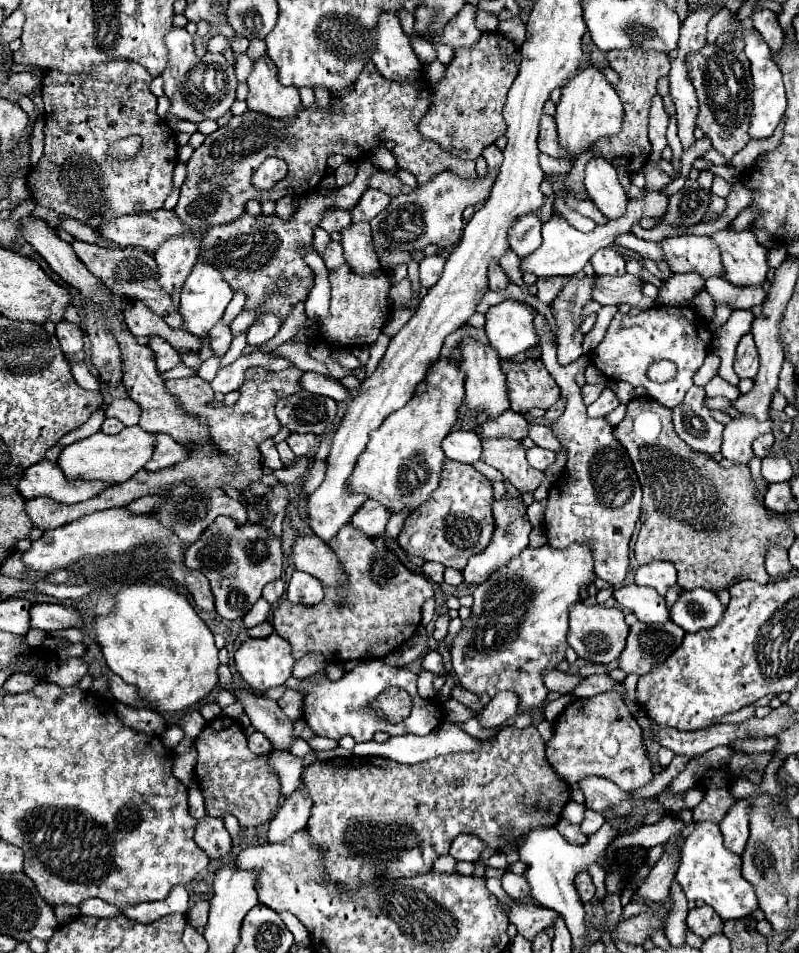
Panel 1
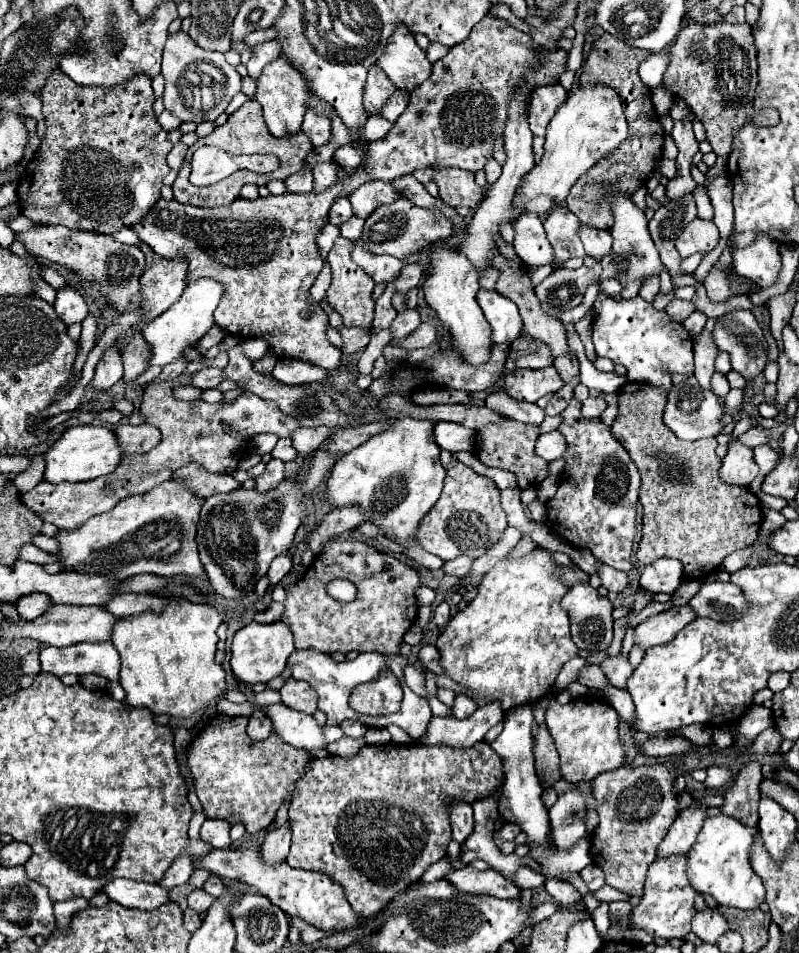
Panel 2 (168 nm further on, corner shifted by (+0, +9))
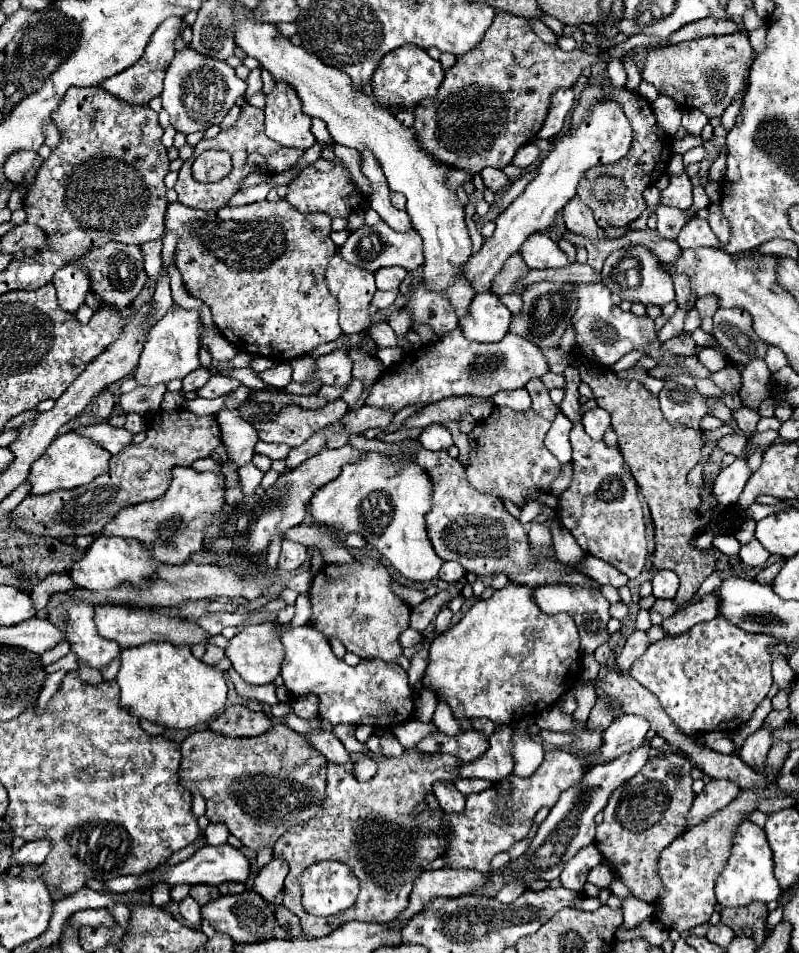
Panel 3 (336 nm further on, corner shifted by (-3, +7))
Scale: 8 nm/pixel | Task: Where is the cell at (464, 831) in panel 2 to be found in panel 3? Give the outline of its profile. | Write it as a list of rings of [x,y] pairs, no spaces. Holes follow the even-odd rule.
[[[435,782],[433,794],[443,812],[447,812],[447,814],[465,812],[465,796],[451,782]]]

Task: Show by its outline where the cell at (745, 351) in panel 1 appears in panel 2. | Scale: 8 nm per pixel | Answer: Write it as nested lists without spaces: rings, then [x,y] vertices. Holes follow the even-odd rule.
[[[734,310],[726,316],[720,316],[718,322],[714,324],[712,336],[714,336],[716,346],[722,352],[730,354],[732,370],[742,374],[746,380],[754,380],[764,370],[764,364],[768,360],[768,344],[766,344],[766,336],[764,336],[762,328],[758,326],[758,322],[750,310]]]

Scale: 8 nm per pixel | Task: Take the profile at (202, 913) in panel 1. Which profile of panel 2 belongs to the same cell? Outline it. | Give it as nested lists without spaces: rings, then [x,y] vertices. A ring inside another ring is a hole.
[[[194,890],[188,894],[188,906],[198,914],[204,914],[212,906],[212,902],[214,902],[214,896],[210,896],[204,890]]]

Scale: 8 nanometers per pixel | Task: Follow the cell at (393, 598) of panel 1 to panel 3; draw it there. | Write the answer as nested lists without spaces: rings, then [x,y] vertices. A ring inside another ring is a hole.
[[[365,554],[355,556],[353,562],[349,564],[323,566],[323,570],[319,570],[319,574],[313,578],[313,584],[309,588],[309,602],[313,608],[311,626],[317,628],[327,640],[333,638],[341,640],[349,652],[361,658],[379,658],[385,660],[387,664],[397,664],[397,656],[403,654],[403,646],[399,644],[399,634],[409,628],[411,608],[391,590],[393,582],[395,580],[389,574],[389,570],[377,558]]]

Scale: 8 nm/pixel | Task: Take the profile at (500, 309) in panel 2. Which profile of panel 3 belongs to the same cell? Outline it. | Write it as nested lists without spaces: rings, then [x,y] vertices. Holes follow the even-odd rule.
[[[483,292],[473,298],[469,314],[459,324],[469,340],[497,342],[507,334],[511,316],[509,308],[493,292]]]

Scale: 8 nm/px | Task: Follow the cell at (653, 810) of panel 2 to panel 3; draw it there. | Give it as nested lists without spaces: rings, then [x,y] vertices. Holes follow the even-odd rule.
[[[653,754],[639,774],[613,790],[603,810],[605,818],[597,826],[595,842],[603,858],[613,864],[617,878],[629,888],[629,894],[649,904],[657,902],[665,890],[657,876],[659,854],[687,828],[687,814],[695,798],[689,772],[691,764],[681,754]]]

